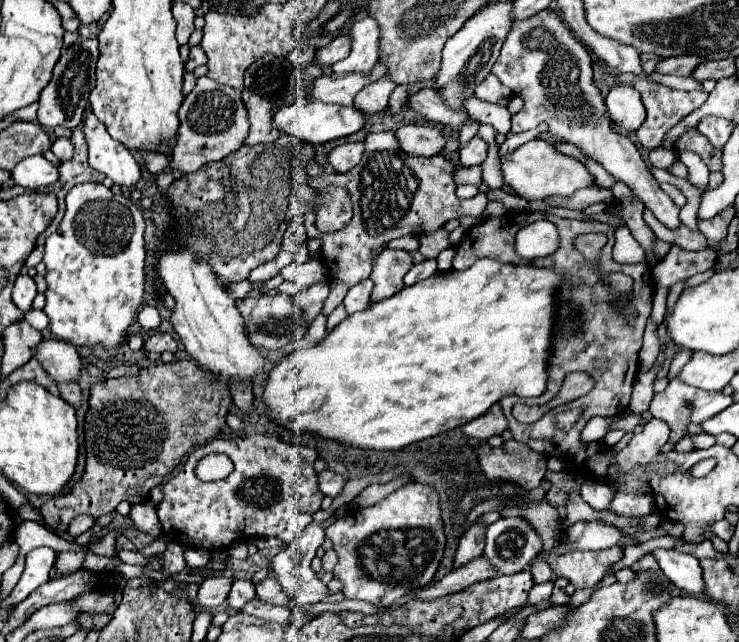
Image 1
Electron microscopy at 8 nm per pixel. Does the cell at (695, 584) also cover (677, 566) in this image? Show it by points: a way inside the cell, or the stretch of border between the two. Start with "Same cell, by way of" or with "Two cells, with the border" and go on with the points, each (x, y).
Same cell, by way of (687, 574)

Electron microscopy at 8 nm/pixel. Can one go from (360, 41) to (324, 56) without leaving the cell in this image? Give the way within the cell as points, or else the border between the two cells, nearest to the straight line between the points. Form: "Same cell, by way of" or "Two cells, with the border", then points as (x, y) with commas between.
Two cells, with the border (332, 67), (337, 62), (343, 60), (343, 58), (347, 58), (347, 56), (349, 56), (349, 52), (351, 51), (351, 37), (344, 31)

